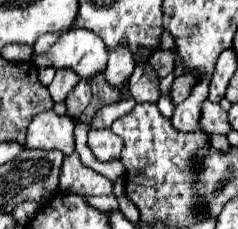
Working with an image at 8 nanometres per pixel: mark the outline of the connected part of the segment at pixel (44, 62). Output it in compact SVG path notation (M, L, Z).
M82 28L62 32L48 52L34 54L34 64L38 68L70 68L80 76L80 80L90 80L94 74L104 72L106 60L106 44L102 44L94 32L86 32Z

